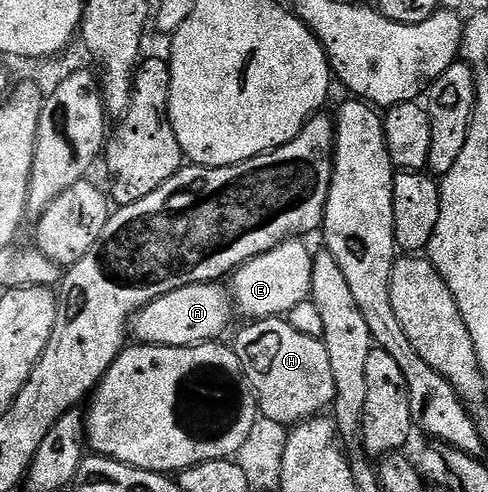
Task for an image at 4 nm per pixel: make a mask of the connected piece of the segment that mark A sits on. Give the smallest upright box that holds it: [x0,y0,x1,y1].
[130,283,234,348]

